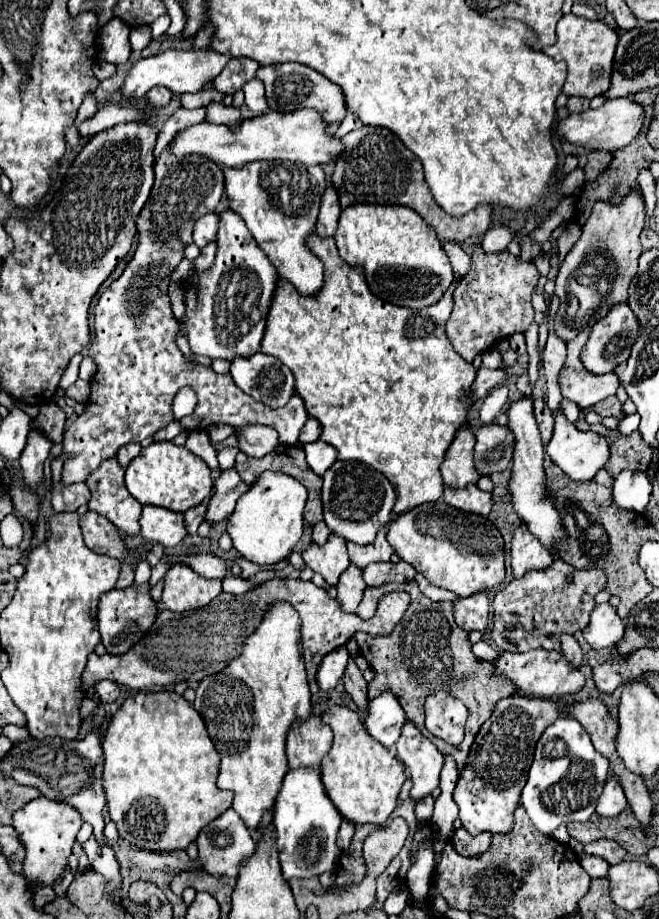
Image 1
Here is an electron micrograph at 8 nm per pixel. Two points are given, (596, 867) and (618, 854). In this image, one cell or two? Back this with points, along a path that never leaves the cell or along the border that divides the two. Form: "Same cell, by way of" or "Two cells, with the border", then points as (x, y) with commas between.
Two cells, with the border (583, 853), (604, 858), (604, 860), (606, 860), (606, 862), (610, 863), (611, 865)

